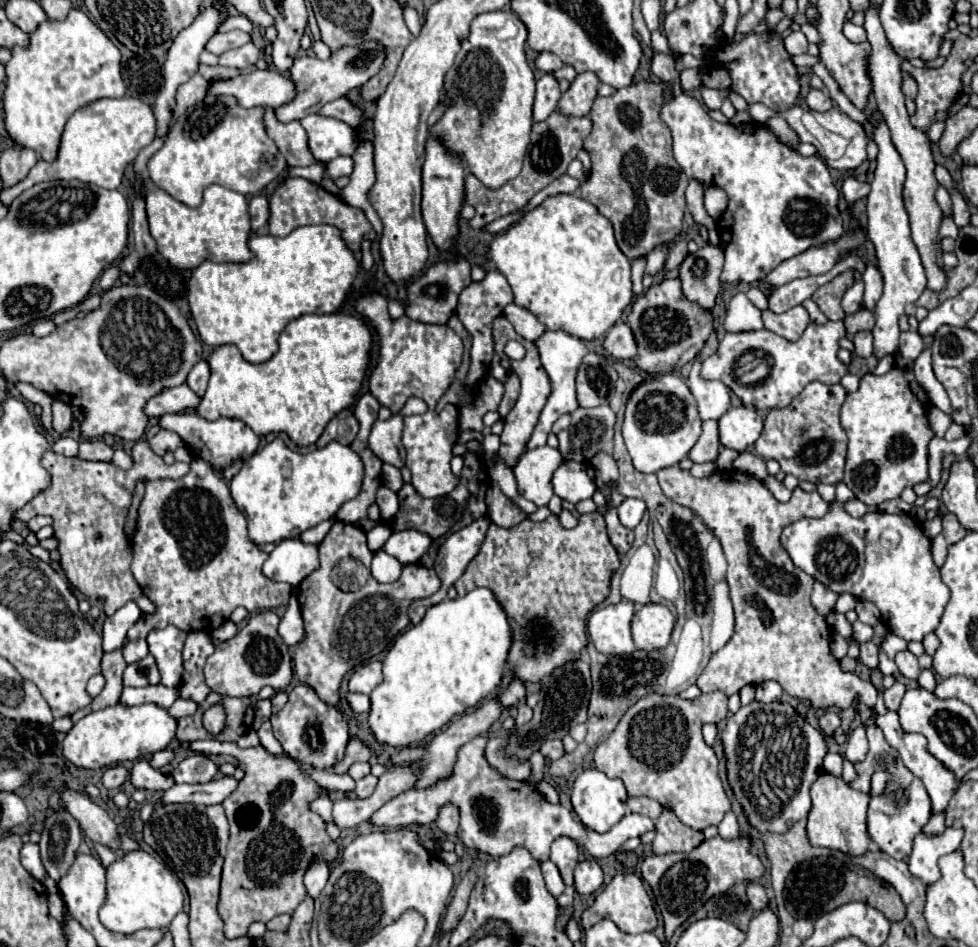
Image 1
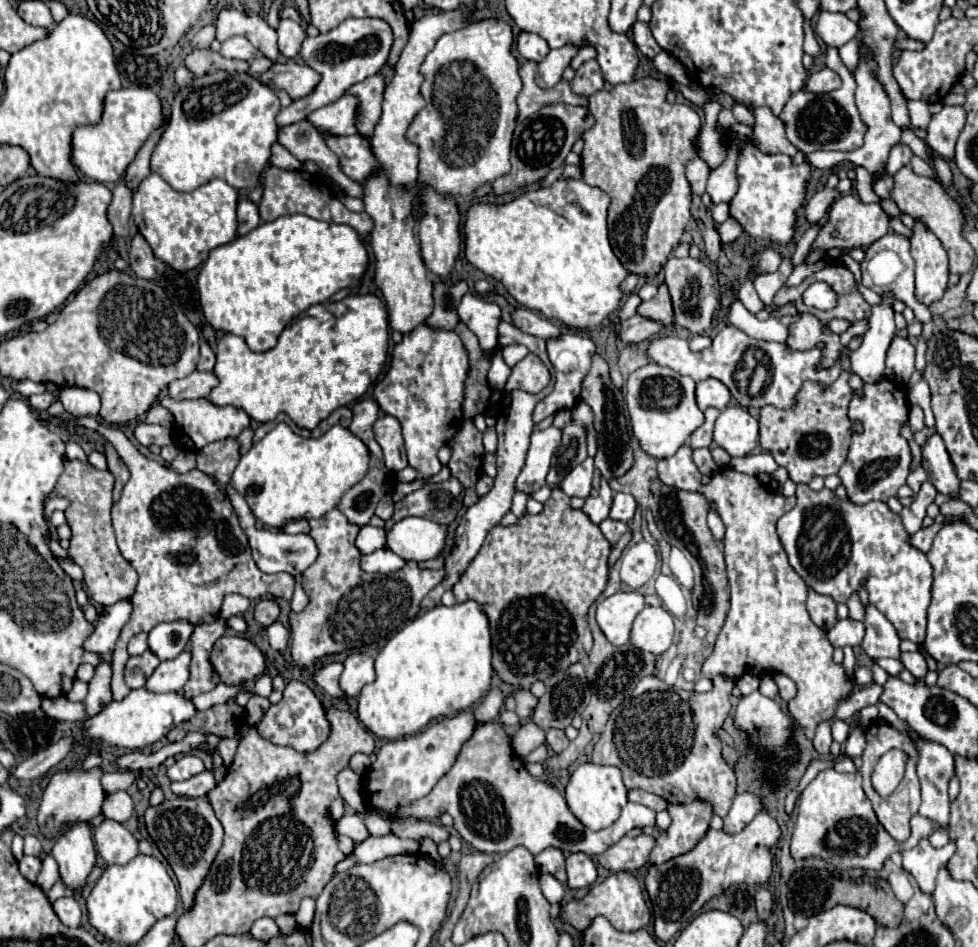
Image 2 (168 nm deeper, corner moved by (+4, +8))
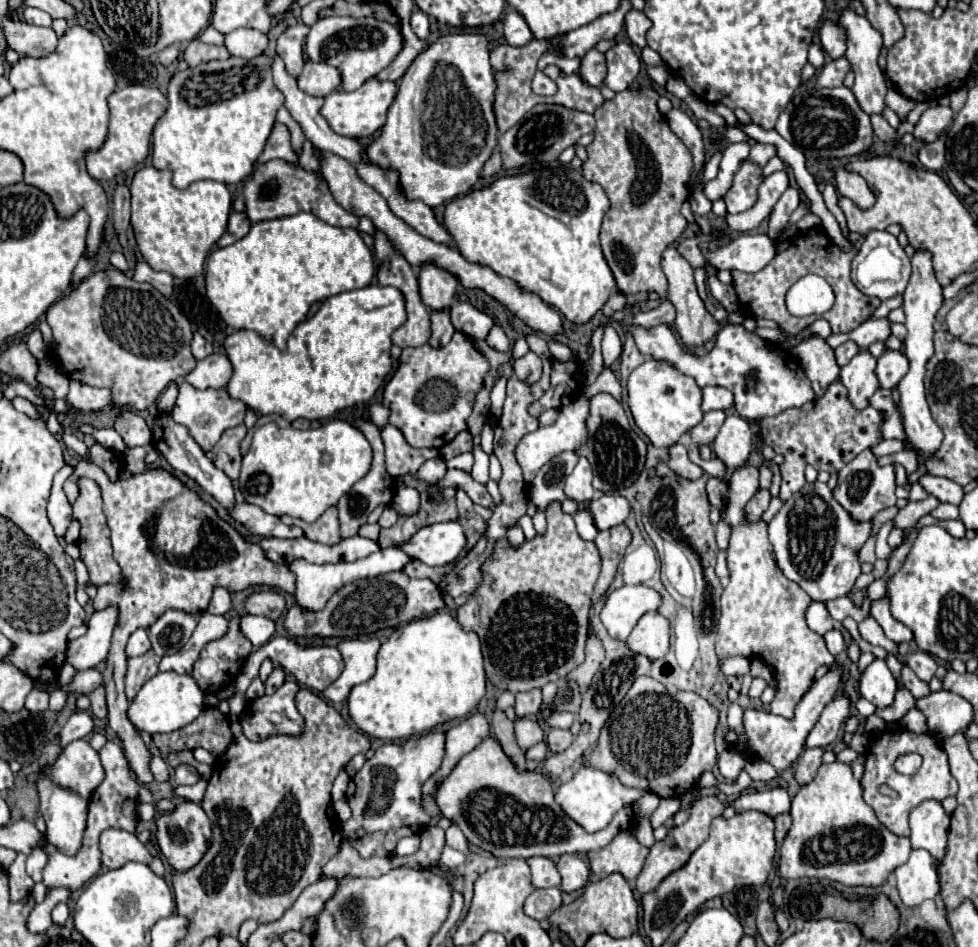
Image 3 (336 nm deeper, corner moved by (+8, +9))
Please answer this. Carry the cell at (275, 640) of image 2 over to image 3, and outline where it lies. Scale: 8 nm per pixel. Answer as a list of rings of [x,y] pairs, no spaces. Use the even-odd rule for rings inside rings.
[[[272,637],[266,645],[262,645],[260,649],[256,649],[244,663],[240,675],[236,677],[234,681],[234,695],[230,695],[226,701],[230,705],[230,717],[236,717],[240,715],[240,711],[244,709],[246,705],[246,689],[248,689],[248,683],[254,679],[254,675],[258,675],[258,669],[260,669],[260,663],[264,659],[272,659],[276,663],[280,663],[288,673],[292,673],[296,677],[298,683],[314,689],[314,691],[324,691],[324,687],[328,687],[330,683],[334,683],[342,669],[344,669],[344,661],[342,661],[342,655],[336,647],[328,647],[328,645],[300,645],[296,639],[292,637]]]

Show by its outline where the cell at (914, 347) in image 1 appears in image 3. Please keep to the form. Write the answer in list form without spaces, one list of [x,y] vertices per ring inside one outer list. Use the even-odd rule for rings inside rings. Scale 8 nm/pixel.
[[[886,351],[878,357],[876,377],[880,387],[894,389],[906,373],[908,373],[908,359],[904,359],[902,351]]]

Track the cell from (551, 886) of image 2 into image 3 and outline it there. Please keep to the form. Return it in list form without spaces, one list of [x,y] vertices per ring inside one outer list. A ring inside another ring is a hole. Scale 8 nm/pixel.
[[[550,887],[550,889],[536,889],[524,903],[524,913],[536,921],[548,919],[558,907],[562,905],[560,899],[560,889]]]

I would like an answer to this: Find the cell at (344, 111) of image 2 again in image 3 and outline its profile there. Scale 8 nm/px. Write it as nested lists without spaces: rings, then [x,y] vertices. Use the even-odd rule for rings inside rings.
[[[370,79],[368,83],[364,83],[356,91],[350,91],[350,93],[348,91],[334,91],[332,95],[328,95],[320,113],[326,117],[332,131],[342,137],[352,137],[352,139],[370,137],[374,131],[378,131],[384,125],[386,111],[390,107],[396,91],[398,91],[398,85],[394,81]]]

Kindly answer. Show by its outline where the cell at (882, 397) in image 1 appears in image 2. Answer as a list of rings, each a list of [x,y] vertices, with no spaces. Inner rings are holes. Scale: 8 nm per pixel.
[[[886,378],[874,384],[864,384],[862,396],[854,394],[848,404],[848,418],[852,422],[860,422],[862,432],[852,434],[850,452],[838,476],[842,478],[848,498],[854,504],[866,504],[870,500],[886,502],[890,496],[896,496],[896,490],[902,484],[906,484],[912,462],[910,446],[900,434],[900,428],[908,422],[908,400],[904,386],[892,384]]]

